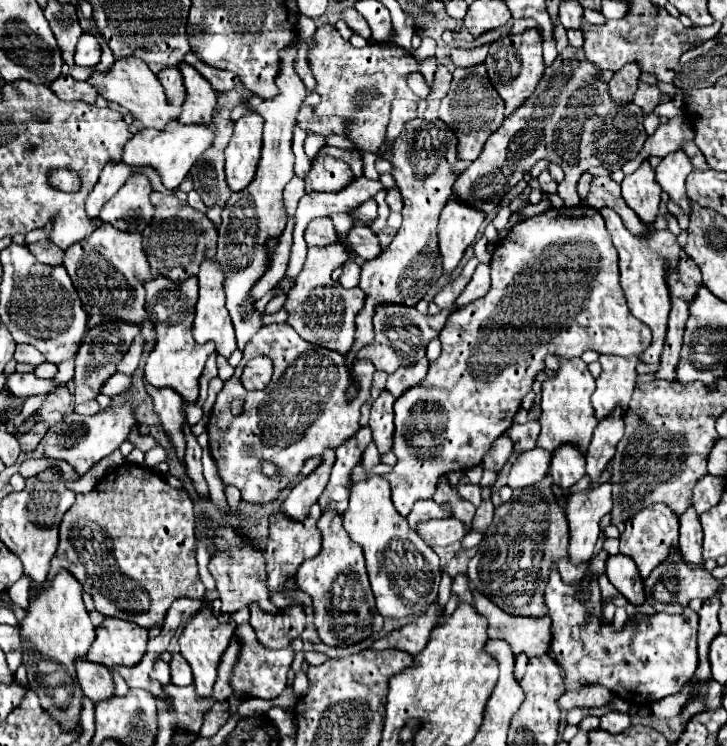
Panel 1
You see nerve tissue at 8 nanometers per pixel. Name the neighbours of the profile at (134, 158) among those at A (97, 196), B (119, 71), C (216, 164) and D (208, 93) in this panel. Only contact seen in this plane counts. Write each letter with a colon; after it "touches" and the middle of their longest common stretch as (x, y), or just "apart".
A: touches (127, 164)
B: touches (158, 129)
C: touches (208, 147)
D: touches (194, 123)

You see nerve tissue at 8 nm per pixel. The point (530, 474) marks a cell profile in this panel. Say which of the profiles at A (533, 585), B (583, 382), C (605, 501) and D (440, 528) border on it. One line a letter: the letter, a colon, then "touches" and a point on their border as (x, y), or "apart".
A: touches (533, 484)
B: touches (544, 449)
C: apart
D: apart

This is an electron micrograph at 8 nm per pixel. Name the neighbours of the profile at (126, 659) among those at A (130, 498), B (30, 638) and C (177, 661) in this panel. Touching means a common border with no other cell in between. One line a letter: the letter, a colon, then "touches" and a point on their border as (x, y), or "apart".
A: touches (128, 620)
B: touches (91, 643)
C: apart

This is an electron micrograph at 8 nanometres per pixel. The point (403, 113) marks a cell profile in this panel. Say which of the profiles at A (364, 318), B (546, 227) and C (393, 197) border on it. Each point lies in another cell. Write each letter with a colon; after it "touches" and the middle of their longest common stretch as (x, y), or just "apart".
A: touches (401, 131)
B: apart
C: apart

